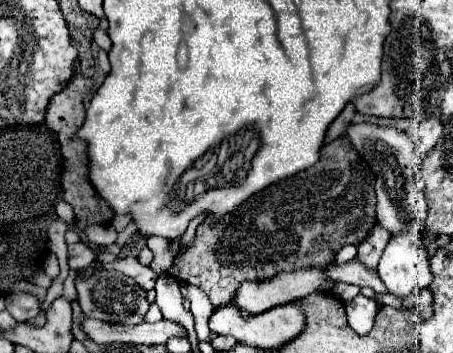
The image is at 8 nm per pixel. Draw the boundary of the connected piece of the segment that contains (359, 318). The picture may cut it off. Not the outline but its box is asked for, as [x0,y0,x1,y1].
[344,294,378,336]

